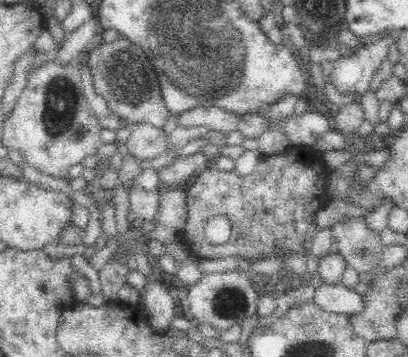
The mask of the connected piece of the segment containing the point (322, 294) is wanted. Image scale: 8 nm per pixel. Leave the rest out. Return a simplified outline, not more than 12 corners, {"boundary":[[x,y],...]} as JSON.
{"boundary":[[323,283],[312,301],[321,311],[357,313],[363,299],[343,284]]}

